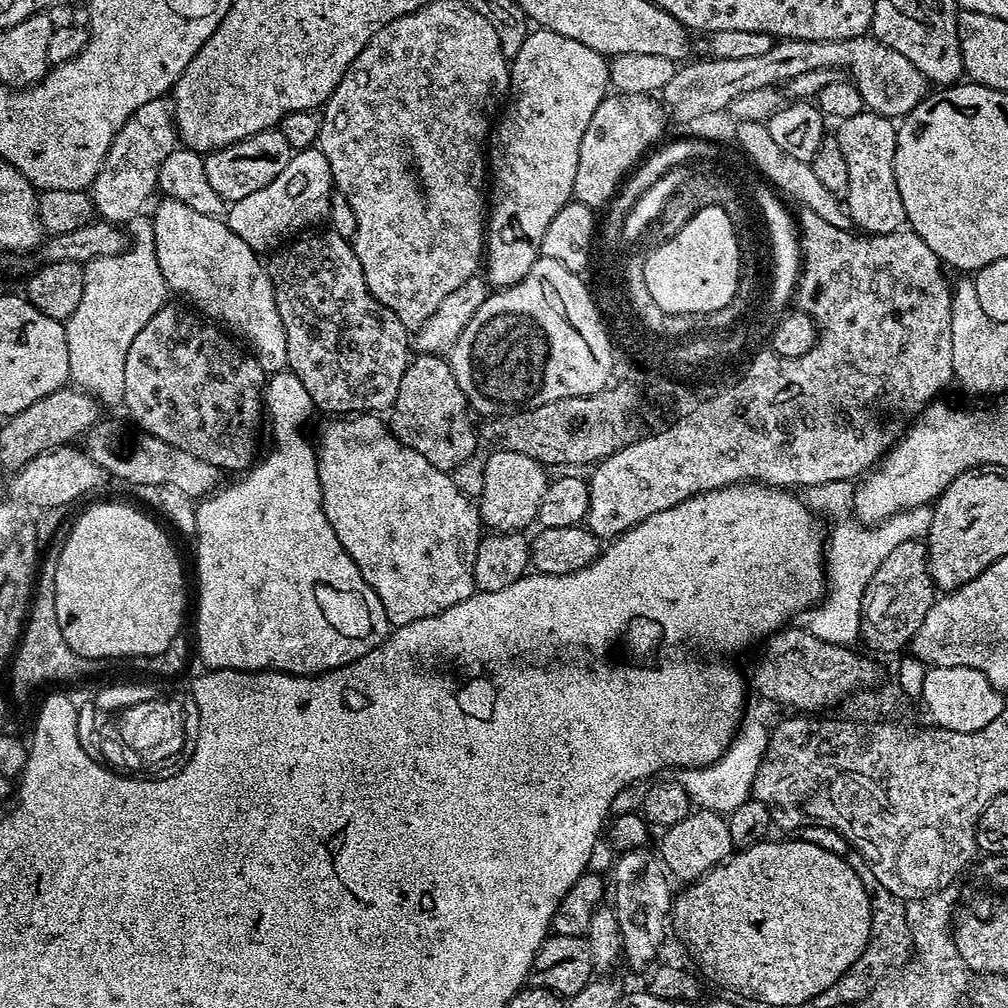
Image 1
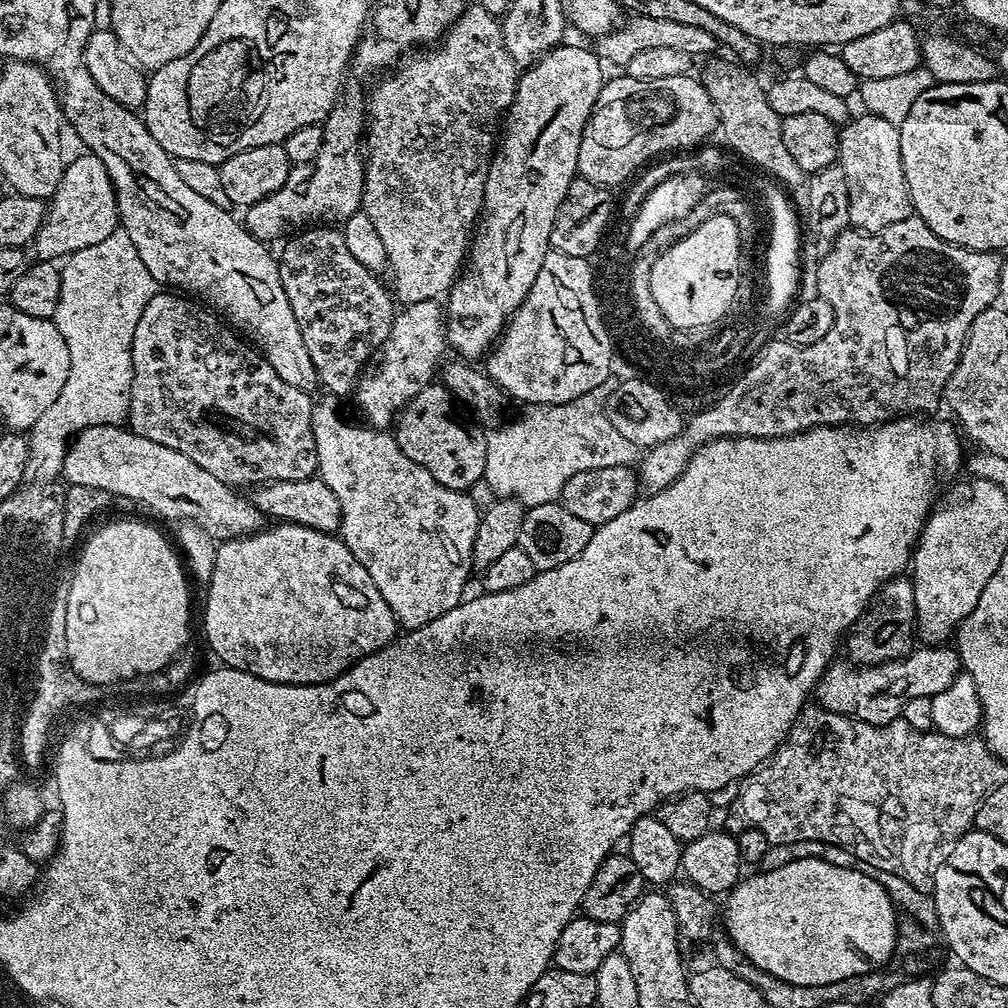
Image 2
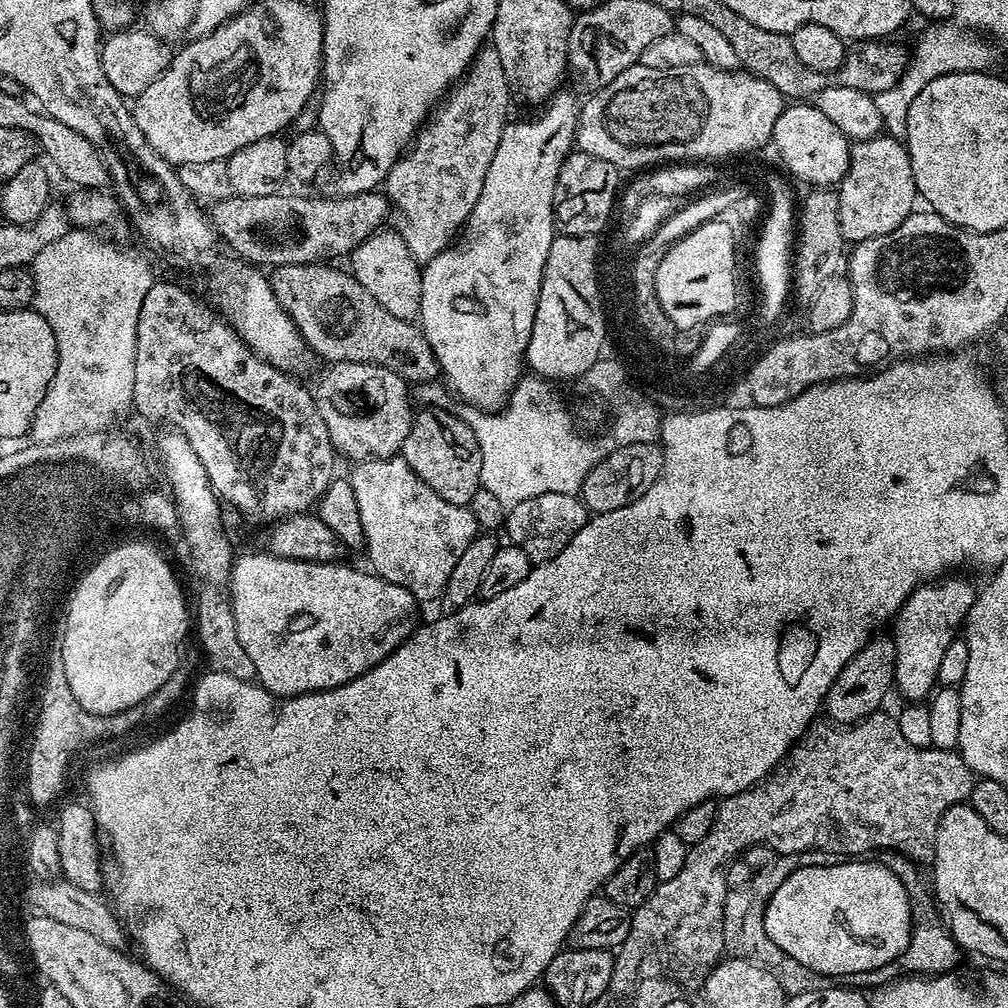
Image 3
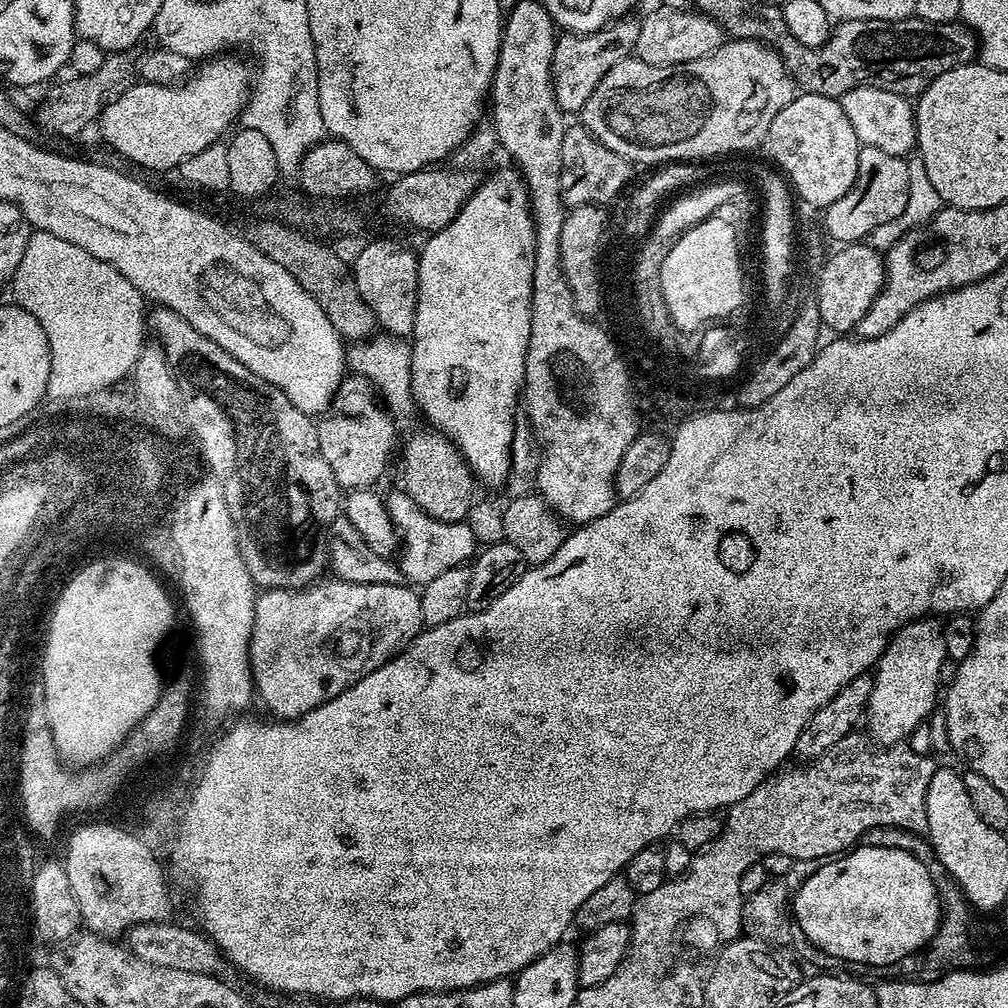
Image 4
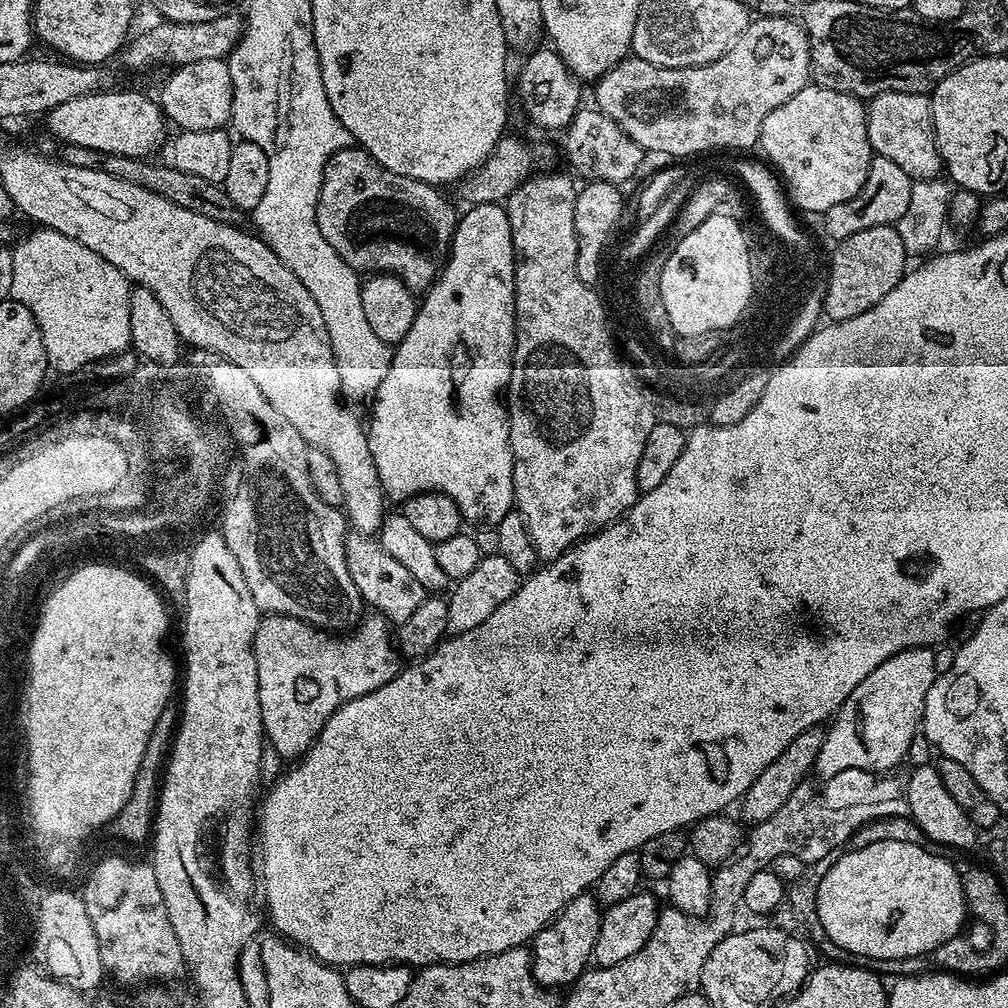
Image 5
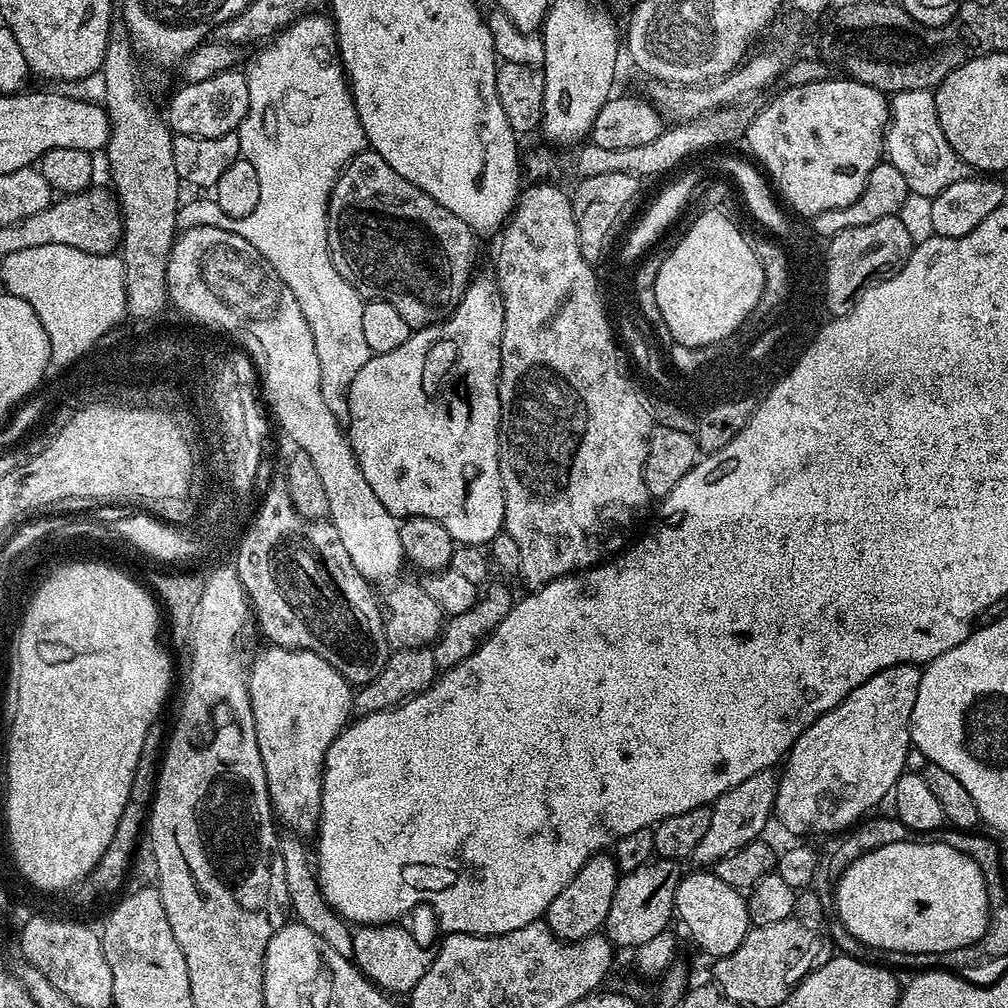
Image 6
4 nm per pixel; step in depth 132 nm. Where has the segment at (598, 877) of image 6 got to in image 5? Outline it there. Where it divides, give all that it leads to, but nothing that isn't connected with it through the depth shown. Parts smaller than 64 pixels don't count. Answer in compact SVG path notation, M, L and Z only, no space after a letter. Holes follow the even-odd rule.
M585 894L574 898L531 941L530 951L534 961L532 974L537 984L571 986L584 973L593 959L594 942L598 942L602 905L595 895ZM589 960L589 964L588 964Z

